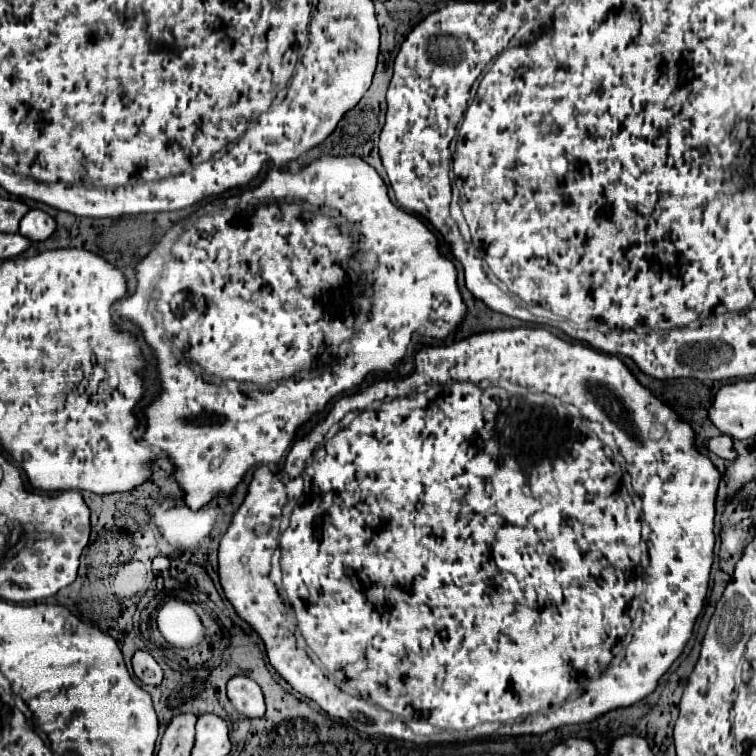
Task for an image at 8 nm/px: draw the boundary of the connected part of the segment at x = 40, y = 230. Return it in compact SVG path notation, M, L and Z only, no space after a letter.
M32 209L24 219L20 221L20 235L32 239L32 241L44 241L48 239L56 229L56 221L44 213L42 209Z

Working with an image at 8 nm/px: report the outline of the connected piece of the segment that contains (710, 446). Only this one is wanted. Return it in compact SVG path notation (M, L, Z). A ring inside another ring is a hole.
M718 435L718 437L710 437L706 441L706 449L716 453L718 457L724 457L724 459L736 459L736 451L732 447L732 439L728 435Z

